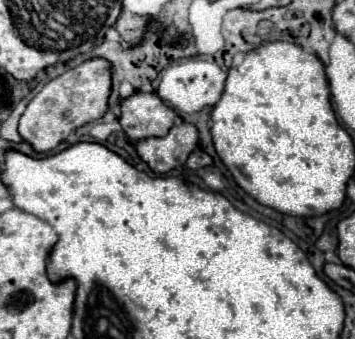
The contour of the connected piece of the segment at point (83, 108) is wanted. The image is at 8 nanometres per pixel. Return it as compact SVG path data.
M92 58L64 72L62 76L50 80L26 106L18 124L18 132L22 140L28 142L36 152L54 150L60 142L68 138L68 134L72 134L86 122L94 122L106 114L108 94L110 94L110 62L104 58Z

